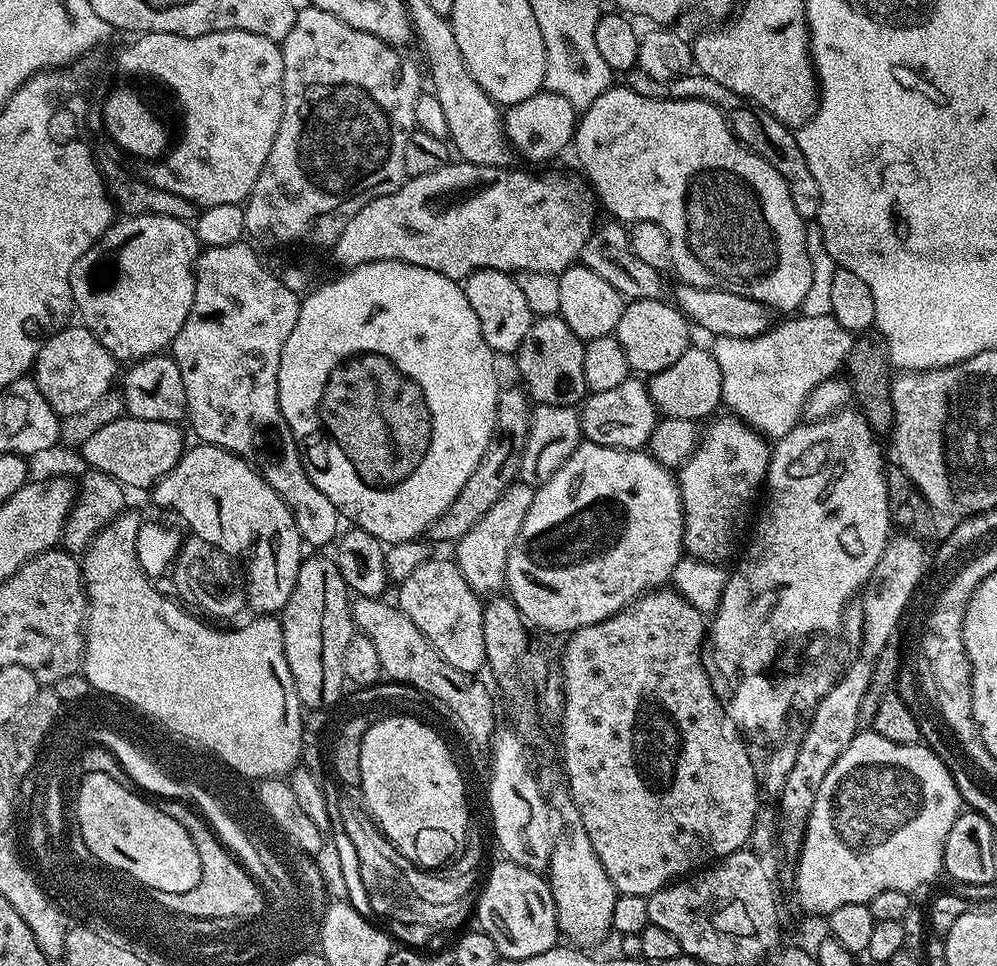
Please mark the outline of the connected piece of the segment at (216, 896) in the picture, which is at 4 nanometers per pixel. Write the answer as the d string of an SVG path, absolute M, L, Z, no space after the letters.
M167 804L166 810L172 812L176 820L184 820L184 828L192 832L192 840L196 840L196 845L200 847L200 857L204 860L204 864L200 867L198 886L194 886L194 890L165 894L164 904L172 904L173 909L183 909L187 913L199 913L202 918L215 918L218 922L233 913L257 912L262 901L261 890L253 888L253 883L248 883L244 873L236 868L236 858L224 856L224 852L220 851L220 841L211 826L178 804Z

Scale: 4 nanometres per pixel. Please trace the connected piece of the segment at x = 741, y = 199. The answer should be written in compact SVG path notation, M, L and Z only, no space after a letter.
M613 86L607 88L590 107L583 109L579 117L576 134L574 137L574 152L576 148L576 160L580 163L583 179L590 185L595 199L604 203L608 212L613 212L617 221L631 226L638 222L654 222L666 230L672 247L672 268L680 275L679 279L685 284L693 284L699 288L717 288L718 290L730 290L730 294L742 294L746 298L752 298L762 302L777 313L792 314L797 311L806 298L806 290L810 290L810 278L812 267L808 257L808 228L806 222L798 214L794 206L794 198L790 194L790 186L770 162L758 154L754 154L732 133L725 113L718 111L716 107L705 100L659 100L658 98L646 98L642 94L634 94L627 86Z

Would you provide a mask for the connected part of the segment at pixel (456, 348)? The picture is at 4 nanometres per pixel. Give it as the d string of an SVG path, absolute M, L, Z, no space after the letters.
M375 260L339 274L341 276L337 280L321 288L313 287L301 299L298 322L294 322L294 330L290 330L286 346L282 346L278 366L280 409L294 434L296 445L300 447L300 457L310 482L314 482L314 486L334 502L349 525L366 530L366 534L374 534L374 538L385 545L420 540L429 526L448 509L450 502L458 498L458 490L462 490L462 486L466 486L466 478L474 474L474 466L478 466L496 432L496 403L500 401L502 391L494 374L498 360L486 338L482 338L482 326L478 326L478 317L474 315L463 287L446 274L414 266L405 260Z

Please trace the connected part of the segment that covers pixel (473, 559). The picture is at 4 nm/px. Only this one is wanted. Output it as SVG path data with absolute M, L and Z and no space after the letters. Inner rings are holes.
M517 482L510 485L502 498L498 498L498 502L494 502L494 506L490 506L490 510L486 510L486 514L482 514L482 518L478 518L478 522L474 522L474 526L456 541L456 565L477 596L488 598L505 587L506 558L518 538L518 530L522 530L522 522L526 522L526 514L530 514L530 502L534 502L535 493L536 488L531 484Z

